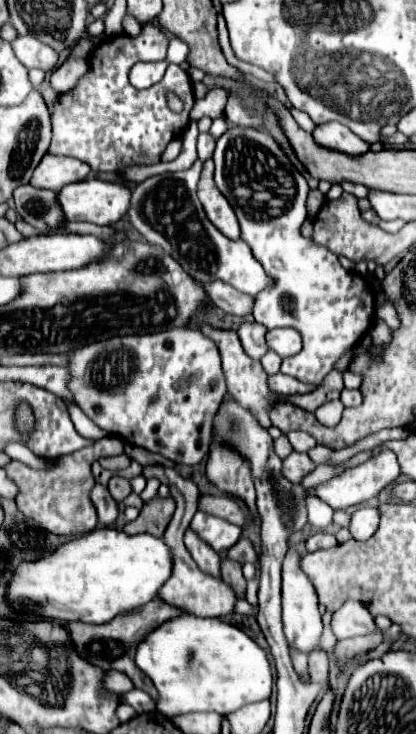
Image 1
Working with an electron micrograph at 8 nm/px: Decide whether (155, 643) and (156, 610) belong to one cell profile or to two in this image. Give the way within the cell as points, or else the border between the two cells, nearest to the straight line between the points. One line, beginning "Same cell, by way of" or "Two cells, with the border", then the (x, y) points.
Two cells, with the border (137, 650), (139, 643), (142, 643), (143, 639), (146, 639), (147, 635), (151, 634), (151, 631), (160, 627), (169, 619), (176, 618)

